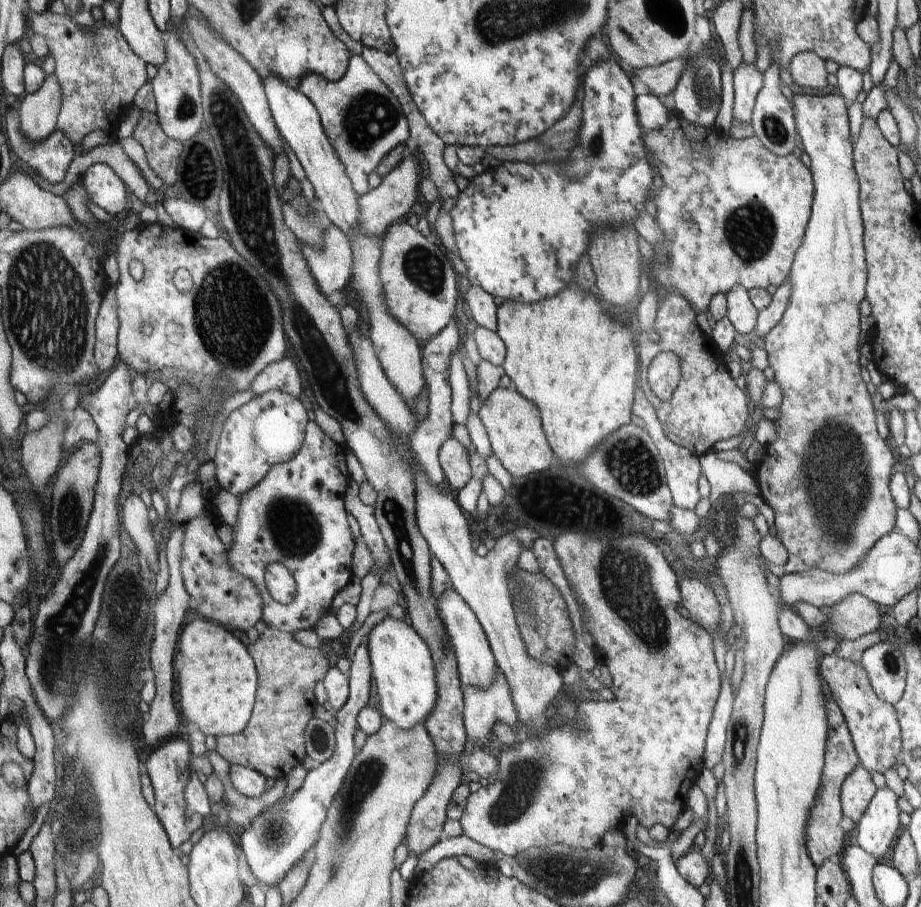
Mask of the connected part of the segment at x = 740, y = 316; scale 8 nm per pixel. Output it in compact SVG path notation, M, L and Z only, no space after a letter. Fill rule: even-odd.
M736 284L726 295L727 317L737 332L748 334L753 332L758 322L758 310L750 300L748 291Z

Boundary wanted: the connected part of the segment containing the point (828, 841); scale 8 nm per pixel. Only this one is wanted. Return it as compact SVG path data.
M826 698L826 716L828 718L828 740L826 741L826 754L820 788L816 794L816 800L810 808L808 822L806 822L806 848L810 855L810 860L816 868L824 864L828 858L835 859L843 854L844 829L840 826L843 812L841 809L841 786L844 780L854 769L861 764L858 758L853 740L846 726L846 720L842 716L842 710L833 698Z

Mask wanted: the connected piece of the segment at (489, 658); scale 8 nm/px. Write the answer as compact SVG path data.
M452 588L444 592L438 599L438 616L448 632L450 644L456 654L457 670L462 688L474 686L474 688L488 688L494 682L494 676L498 672L496 661L490 648L488 639L482 626L478 622L474 612L462 600L462 597Z

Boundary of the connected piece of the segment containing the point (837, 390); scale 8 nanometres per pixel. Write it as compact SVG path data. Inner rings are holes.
M804 91L792 97L796 130L804 152L810 157L814 200L802 246L796 251L789 272L788 308L764 338L769 366L782 390L782 404L776 408L780 412L778 418L773 420L778 438L764 447L753 478L757 480L761 498L774 511L773 534L788 552L785 572L798 574L820 569L846 574L860 564L880 538L896 529L898 506L892 500L889 482L897 460L878 434L872 399L860 375L859 306L866 296L867 266L848 106L837 93L812 96Z

